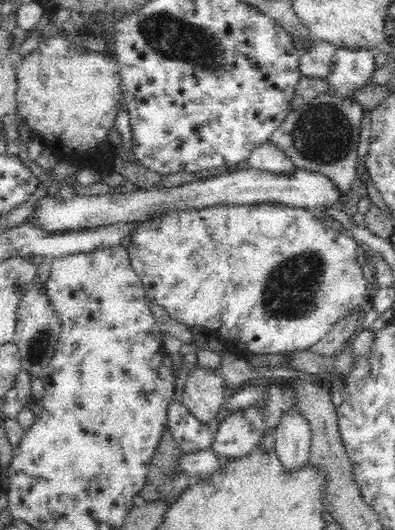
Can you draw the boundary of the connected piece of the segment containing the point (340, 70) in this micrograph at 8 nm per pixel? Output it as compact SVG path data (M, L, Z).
M341 46L336 49L334 59L336 66L329 83L333 85L333 93L341 98L353 93L357 88L368 85L369 78L375 68L376 51L367 48L351 48Z

